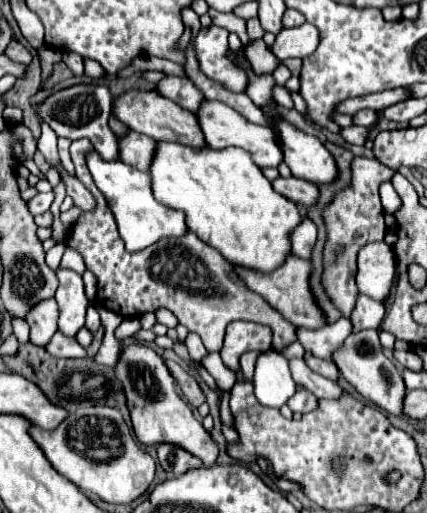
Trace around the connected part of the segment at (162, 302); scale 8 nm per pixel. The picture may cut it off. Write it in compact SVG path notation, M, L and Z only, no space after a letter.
M78 139L72 141L70 145L76 177L94 195L98 203L92 217L78 217L70 235L70 245L82 253L86 267L96 275L100 305L124 317L138 317L142 313L156 311L158 307L166 307L178 317L178 321L184 327L188 327L188 331L200 335L208 351L220 351L226 325L236 319L272 327L274 331L272 347L276 351L284 349L286 345L298 339L296 337L298 329L292 327L292 323L288 323L288 319L284 319L264 299L260 299L260 295L248 291L248 287L236 275L234 265L228 259L224 259L214 247L200 241L192 231L188 231L180 239L158 241L156 245L146 248L146 251L128 253L124 241L116 231L116 221L112 219L112 211L108 211L104 195L96 191L96 185L92 183L92 177L84 163L86 153L90 151L94 151L94 147L88 139Z

